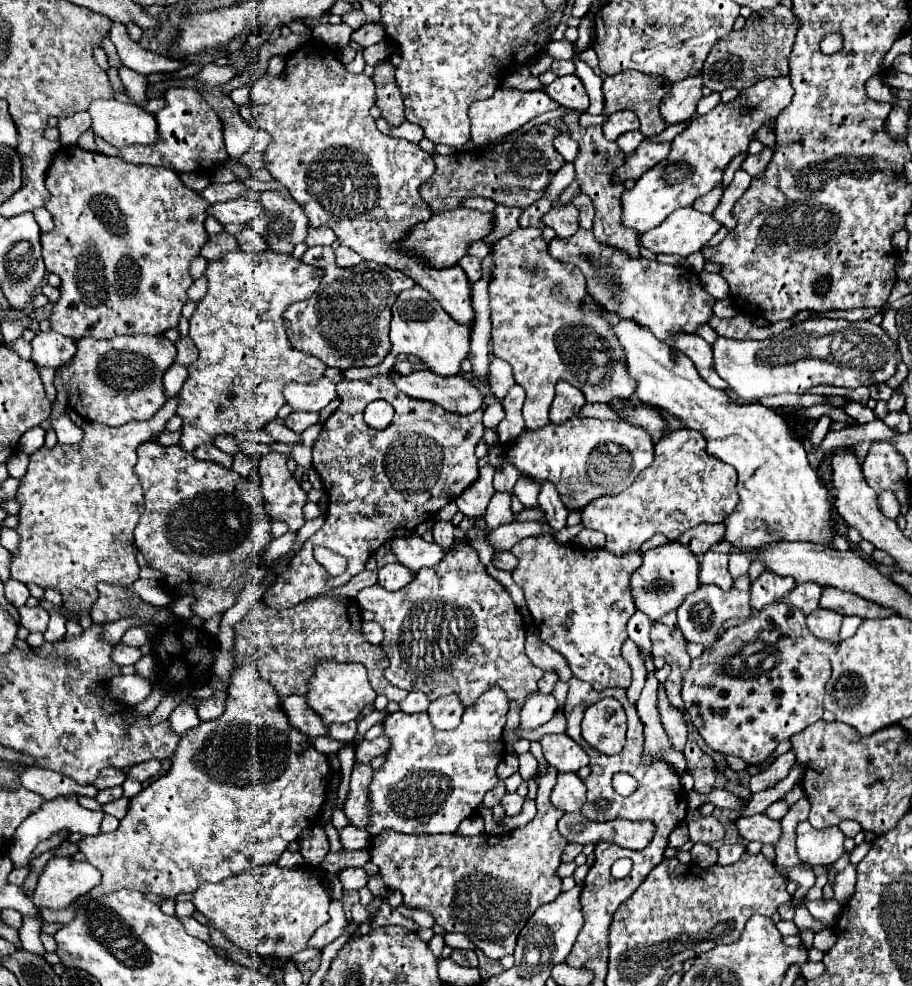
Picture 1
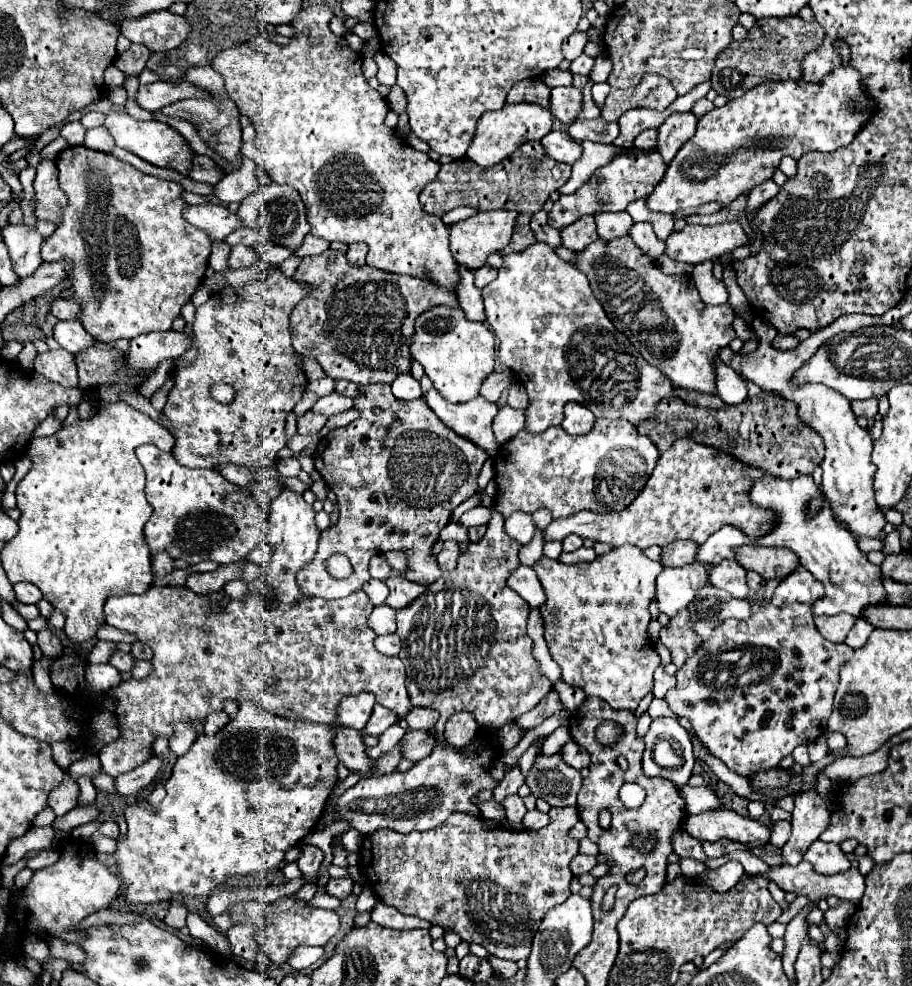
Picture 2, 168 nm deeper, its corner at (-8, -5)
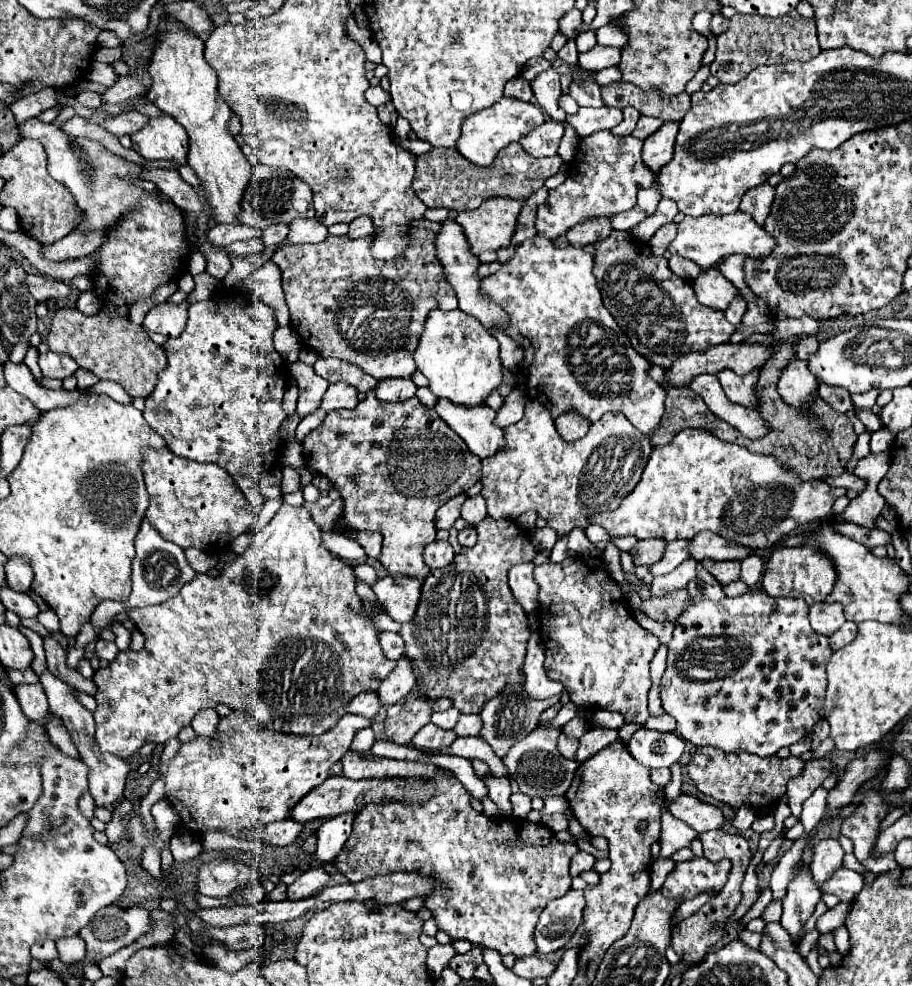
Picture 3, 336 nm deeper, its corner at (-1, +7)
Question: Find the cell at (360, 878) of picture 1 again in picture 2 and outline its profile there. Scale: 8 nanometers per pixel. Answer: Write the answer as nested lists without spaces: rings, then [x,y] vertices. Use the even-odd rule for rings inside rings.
[[[330,878],[328,882],[326,882],[326,894],[328,896],[334,896],[334,898],[338,898],[338,900],[344,900],[350,892],[352,892],[352,880],[350,878],[340,878],[340,880],[336,880],[336,878]]]

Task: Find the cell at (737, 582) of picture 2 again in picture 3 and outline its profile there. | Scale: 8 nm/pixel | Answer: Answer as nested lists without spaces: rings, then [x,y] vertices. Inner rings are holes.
[[[705,558],[703,562],[703,568],[713,574],[723,586],[727,586],[729,582],[733,580],[739,580],[739,570],[741,570],[741,564],[735,562],[735,560],[725,560],[725,562],[719,562],[719,560],[711,560],[711,558]]]

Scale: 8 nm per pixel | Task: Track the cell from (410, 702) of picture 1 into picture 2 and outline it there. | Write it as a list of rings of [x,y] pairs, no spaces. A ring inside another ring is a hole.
[[[412,708],[412,712],[406,716],[410,730],[432,730],[438,722],[440,714],[432,712],[430,708]]]

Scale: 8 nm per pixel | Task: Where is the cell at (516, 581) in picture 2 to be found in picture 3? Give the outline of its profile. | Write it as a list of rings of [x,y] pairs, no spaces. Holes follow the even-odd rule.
[[[525,562],[509,570],[511,592],[519,600],[525,612],[533,612],[539,608],[539,600],[537,600],[539,588],[537,588],[537,582],[533,580],[533,566],[535,566],[533,562]]]

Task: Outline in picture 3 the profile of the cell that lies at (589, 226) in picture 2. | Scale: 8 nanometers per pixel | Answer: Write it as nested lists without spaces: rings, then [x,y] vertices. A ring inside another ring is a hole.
[[[595,218],[595,220],[585,220],[583,224],[577,224],[573,228],[569,228],[569,232],[565,234],[571,246],[587,246],[587,244],[595,244],[597,240],[603,240],[605,236],[609,236],[611,232],[611,224],[607,218]]]

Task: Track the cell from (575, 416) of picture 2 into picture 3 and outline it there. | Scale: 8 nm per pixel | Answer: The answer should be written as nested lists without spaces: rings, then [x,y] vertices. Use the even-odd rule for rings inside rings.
[[[563,412],[561,416],[557,416],[555,420],[555,426],[557,426],[557,432],[563,436],[563,440],[567,442],[573,442],[581,436],[587,434],[589,430],[589,420],[585,416],[581,416],[579,412]]]

